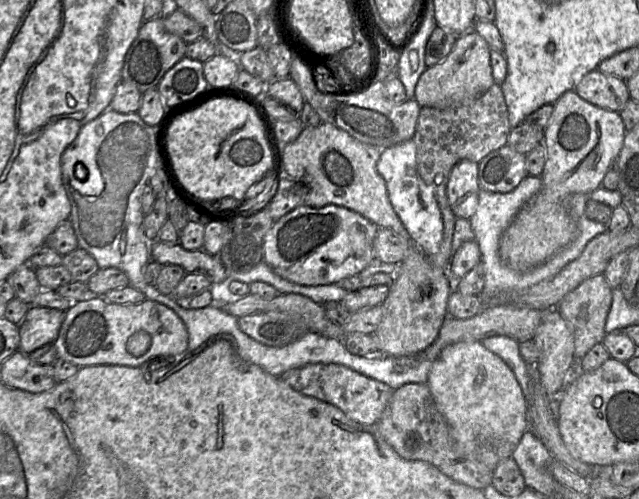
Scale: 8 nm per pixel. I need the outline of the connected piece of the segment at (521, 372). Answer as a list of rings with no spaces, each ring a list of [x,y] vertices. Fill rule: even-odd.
[[[497,335],[485,338],[481,343],[485,348],[502,358],[511,368],[529,407],[532,395],[532,382],[528,372],[528,364],[519,353],[519,342],[508,336]]]

